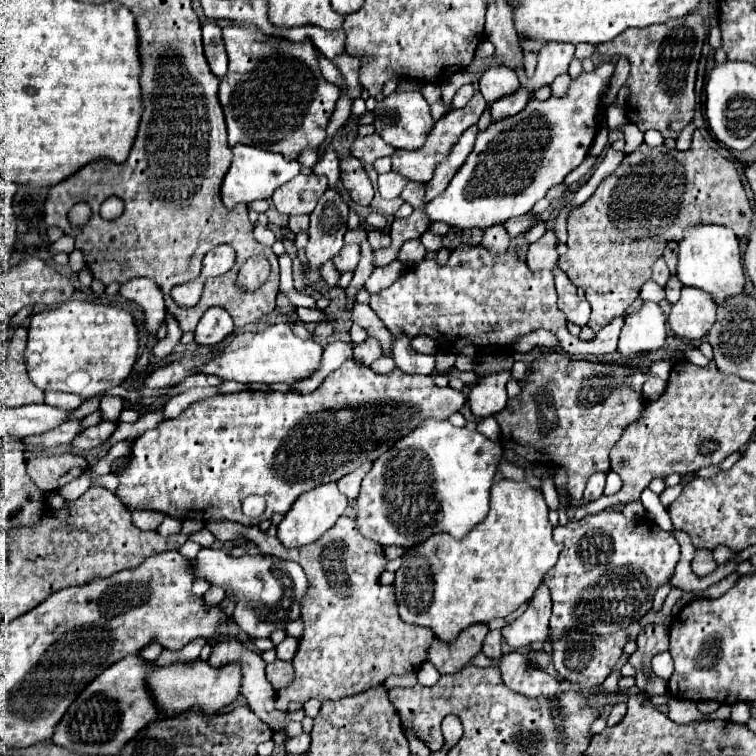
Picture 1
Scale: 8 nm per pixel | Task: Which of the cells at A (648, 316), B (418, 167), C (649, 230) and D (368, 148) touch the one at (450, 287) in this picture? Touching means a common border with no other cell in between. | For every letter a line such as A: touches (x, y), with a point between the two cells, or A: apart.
A: touches (619, 333)
B: apart
C: touches (610, 322)
D: apart

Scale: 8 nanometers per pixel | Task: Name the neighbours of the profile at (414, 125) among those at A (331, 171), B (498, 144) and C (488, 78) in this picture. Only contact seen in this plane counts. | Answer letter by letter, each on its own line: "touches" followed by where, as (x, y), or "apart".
A: apart
B: apart
C: apart

